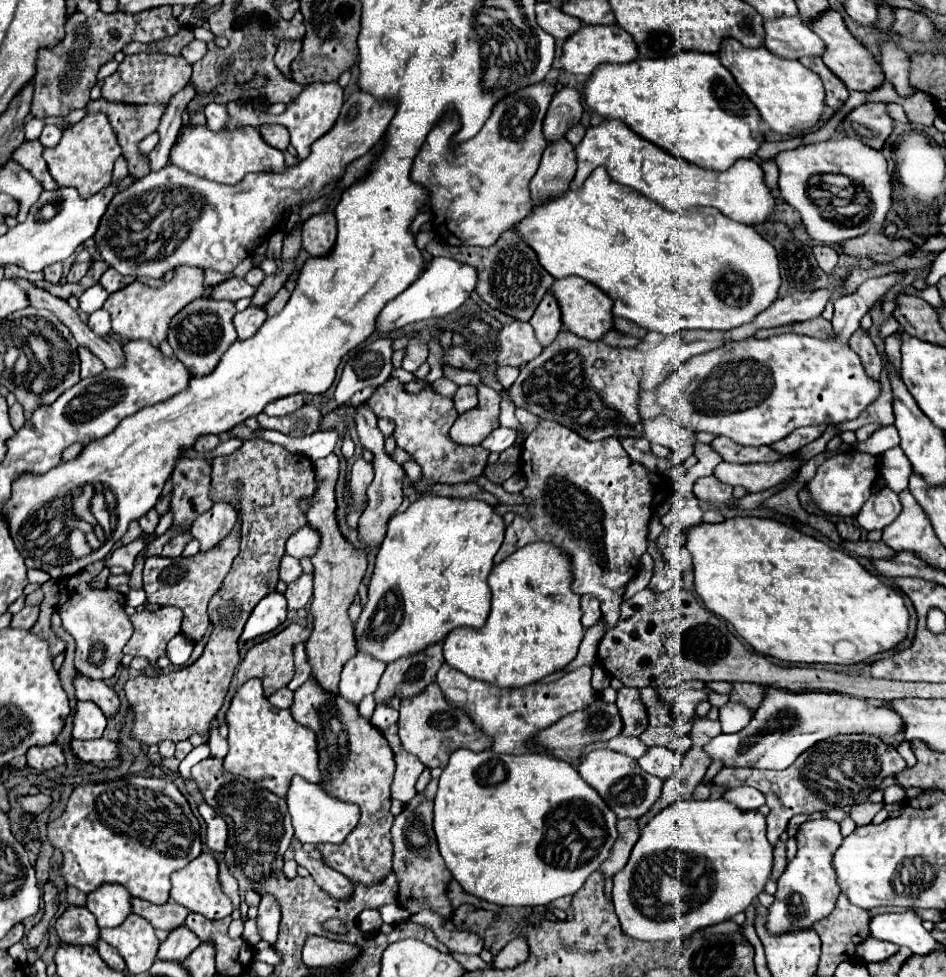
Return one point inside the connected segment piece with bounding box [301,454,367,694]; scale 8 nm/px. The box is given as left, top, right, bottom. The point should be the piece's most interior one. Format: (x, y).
(339, 568)

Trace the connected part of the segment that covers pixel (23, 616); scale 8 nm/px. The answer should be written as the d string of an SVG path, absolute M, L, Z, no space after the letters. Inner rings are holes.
M25 606L19 614L13 616L11 626L13 628L25 628L25 630L29 630L37 622L37 616L39 616L39 606Z

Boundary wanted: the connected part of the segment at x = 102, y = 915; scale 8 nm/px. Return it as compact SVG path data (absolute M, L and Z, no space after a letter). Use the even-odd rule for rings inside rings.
M103 884L87 896L87 908L95 914L99 928L115 928L131 914L131 894L119 884Z

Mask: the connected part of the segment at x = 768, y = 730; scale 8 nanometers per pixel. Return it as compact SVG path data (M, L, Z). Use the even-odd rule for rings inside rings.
M765 688L763 692L763 704L753 714L753 720L747 728L735 734L719 734L707 744L707 752L711 754L713 762L721 760L725 766L749 766L749 768L767 768L767 770L783 770L789 764L795 762L797 756L801 756L807 748L815 746L821 740L839 736L839 734L873 734L881 740L885 736L895 736L905 728L903 718L895 714L889 708L871 708L861 698L851 698L837 692L787 692L781 688ZM793 718L793 724L787 728L787 722Z

